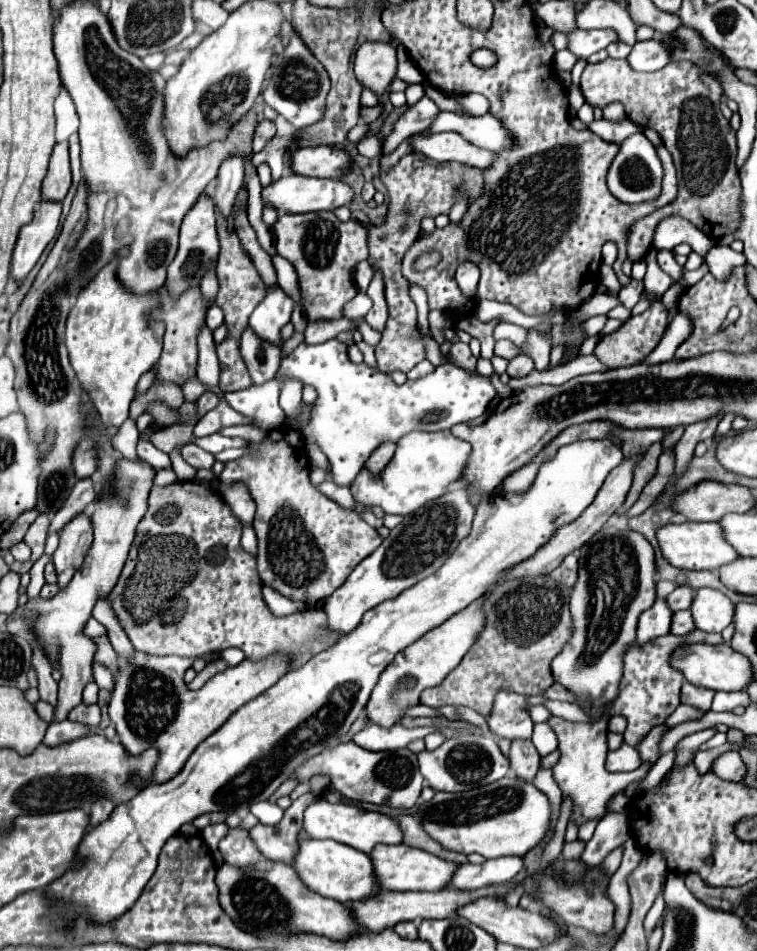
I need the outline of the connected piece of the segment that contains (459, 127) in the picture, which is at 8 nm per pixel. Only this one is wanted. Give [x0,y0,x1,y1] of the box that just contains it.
[424,112,510,152]

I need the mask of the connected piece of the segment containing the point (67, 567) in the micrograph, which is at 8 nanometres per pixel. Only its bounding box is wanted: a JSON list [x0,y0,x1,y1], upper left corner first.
[52,512,92,588]

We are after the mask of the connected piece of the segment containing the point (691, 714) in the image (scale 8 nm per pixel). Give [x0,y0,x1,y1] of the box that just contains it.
[666,704,706,726]

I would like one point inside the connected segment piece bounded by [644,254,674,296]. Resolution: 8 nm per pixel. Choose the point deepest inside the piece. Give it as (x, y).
(657, 282)

